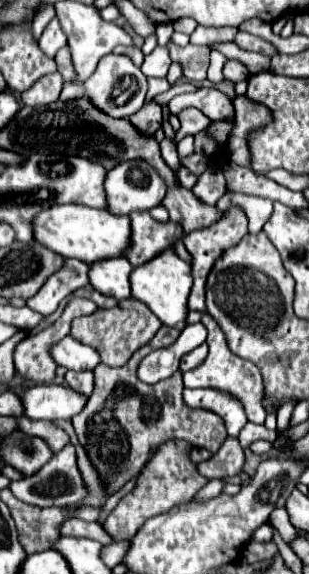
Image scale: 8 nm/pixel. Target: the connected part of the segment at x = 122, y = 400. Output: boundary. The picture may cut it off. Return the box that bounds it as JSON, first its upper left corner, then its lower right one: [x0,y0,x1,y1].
[72,327,228,493]

